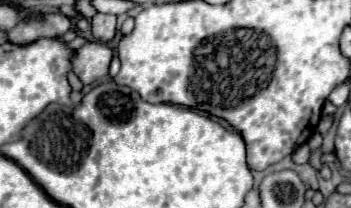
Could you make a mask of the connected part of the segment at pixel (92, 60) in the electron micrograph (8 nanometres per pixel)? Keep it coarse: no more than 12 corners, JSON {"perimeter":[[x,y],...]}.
{"perimeter":[[96,40],[70,58],[82,84],[108,74],[112,50]]}

